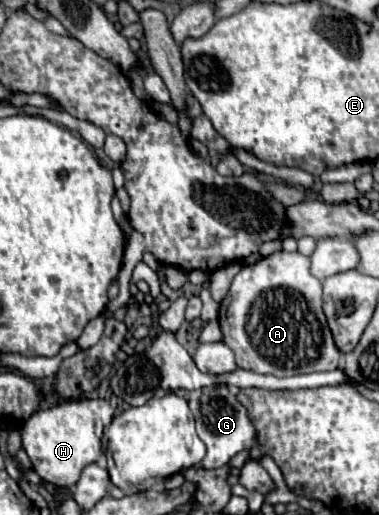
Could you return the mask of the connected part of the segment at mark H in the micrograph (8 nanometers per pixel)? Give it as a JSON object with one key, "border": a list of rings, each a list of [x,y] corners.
{"border":[[[80,398],[76,402],[64,402],[46,410],[38,410],[34,412],[20,429],[22,434],[22,448],[26,450],[26,454],[30,456],[30,462],[36,470],[36,474],[44,480],[50,482],[54,486],[74,486],[80,478],[80,472],[86,464],[96,462],[98,456],[102,453],[101,438],[106,426],[111,424],[115,414],[115,408],[112,407],[109,401],[105,399]]]}

